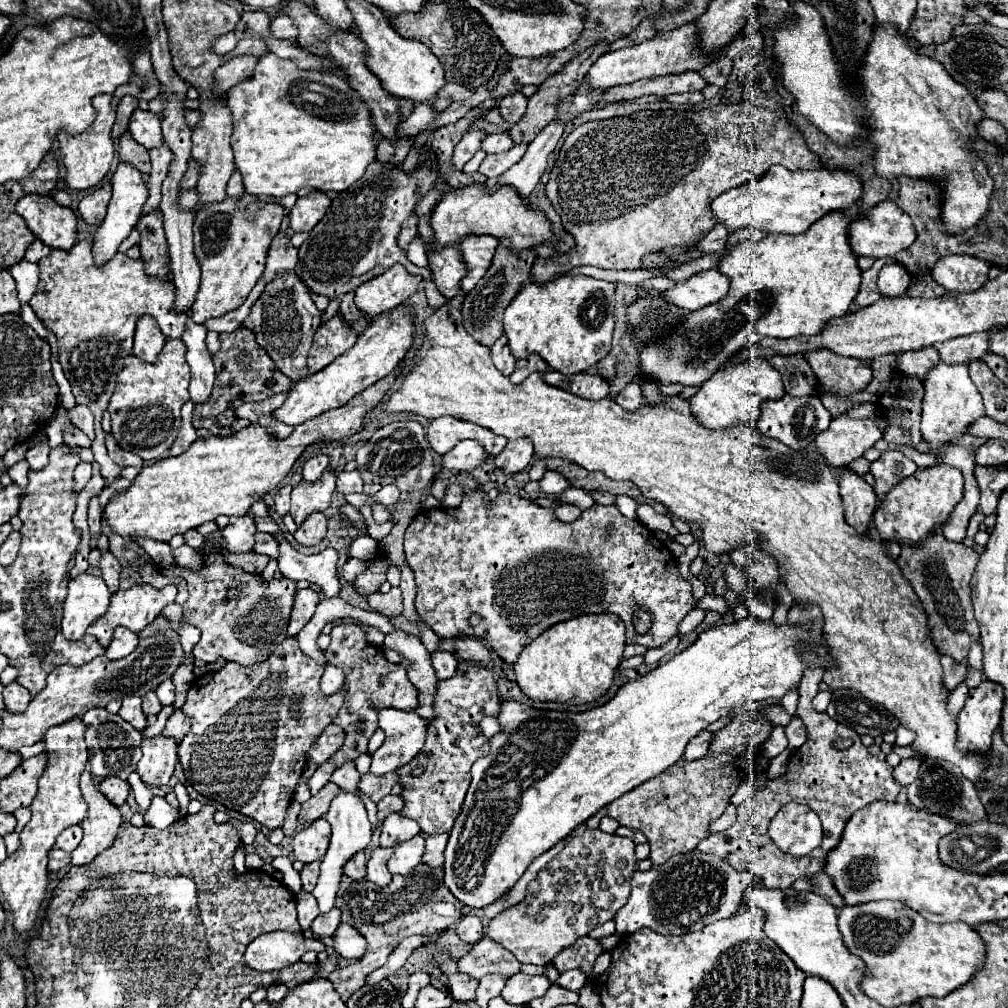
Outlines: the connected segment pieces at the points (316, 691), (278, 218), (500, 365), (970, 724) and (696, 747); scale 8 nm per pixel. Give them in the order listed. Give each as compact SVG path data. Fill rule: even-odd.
M286 638L264 662L252 666L226 662L218 672L196 676L188 690L188 700L182 706L182 712L192 720L192 728L178 744L178 762L194 790L250 820L260 822L268 830L280 828L294 796L294 788L302 776L308 748L318 740L320 732L332 724L344 702L346 683L336 694L324 696L320 690L322 674L324 666L298 648L298 638ZM294 696L300 698L300 718L292 718L290 712Z
M242 194L238 198L226 196L226 200L220 200L220 204L204 204L204 208L196 210L194 254L202 266L202 284L200 284L196 302L192 304L192 320L196 324L204 324L208 318L220 318L226 312L236 310L238 306L244 304L250 290L254 288L254 284L264 272L270 242L278 234L284 214L286 210L280 204L264 202L252 194Z
M500 336L500 338L496 340L496 344L492 346L492 360L494 360L494 366L496 366L506 378L514 372L516 358L512 356L512 352L510 352L510 348L508 348L506 336Z
M984 680L980 688L972 690L964 708L956 716L958 726L958 750L960 752L990 752L992 734L1000 726L1000 712L1004 702L1004 690Z
M706 730L700 732L700 736L694 736L694 738L688 742L688 748L686 748L686 752L684 752L684 760L692 762L692 760L702 758L702 756L708 752L710 740L712 740L712 734L706 732Z

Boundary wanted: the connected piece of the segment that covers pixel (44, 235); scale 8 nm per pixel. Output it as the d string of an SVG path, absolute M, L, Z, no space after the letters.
M30 194L16 204L16 212L24 218L30 232L50 248L70 250L78 240L76 214L58 206L50 196Z

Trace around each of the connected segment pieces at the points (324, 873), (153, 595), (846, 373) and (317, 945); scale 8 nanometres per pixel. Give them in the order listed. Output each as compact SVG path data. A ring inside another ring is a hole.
M340 792L328 814L326 814L326 820L330 822L332 826L332 838L330 838L330 846L328 846L328 852L324 854L322 858L322 864L320 864L320 878L318 878L318 884L314 888L314 898L318 900L318 908L320 912L328 912L334 908L334 900L336 900L336 892L340 888L340 882L342 882L342 868L344 864L360 850L366 850L366 846L370 844L370 836L372 836L372 826L368 822L368 814L366 814L366 808L362 804L362 800L358 798L356 792Z
M144 584L144 586L132 586L126 592L116 592L110 598L108 612L88 628L88 634L96 636L96 640L100 640L100 646L106 648L112 642L112 632L114 632L116 626L126 626L132 632L142 632L148 624L152 624L152 620L162 612L164 606L168 606L176 600L176 592L178 590L172 584L162 588L162 590L154 590L152 586Z
M814 350L804 354L814 376L820 382L818 392L834 396L850 396L854 392L866 390L872 380L872 368L864 366L856 358L836 356L828 350Z
M270 932L258 936L254 942L248 944L244 960L250 968L260 970L260 972L270 972L270 970L280 970L286 968L294 962L300 960L300 956L308 950L324 950L322 942L306 940L302 934L296 932Z

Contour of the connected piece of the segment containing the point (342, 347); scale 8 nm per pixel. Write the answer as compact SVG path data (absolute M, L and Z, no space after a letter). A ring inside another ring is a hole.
M340 316L330 318L324 322L314 336L314 344L308 354L308 368L310 374L320 372L326 368L332 360L336 360L340 354L344 354L348 348L356 344L356 334L340 320Z

